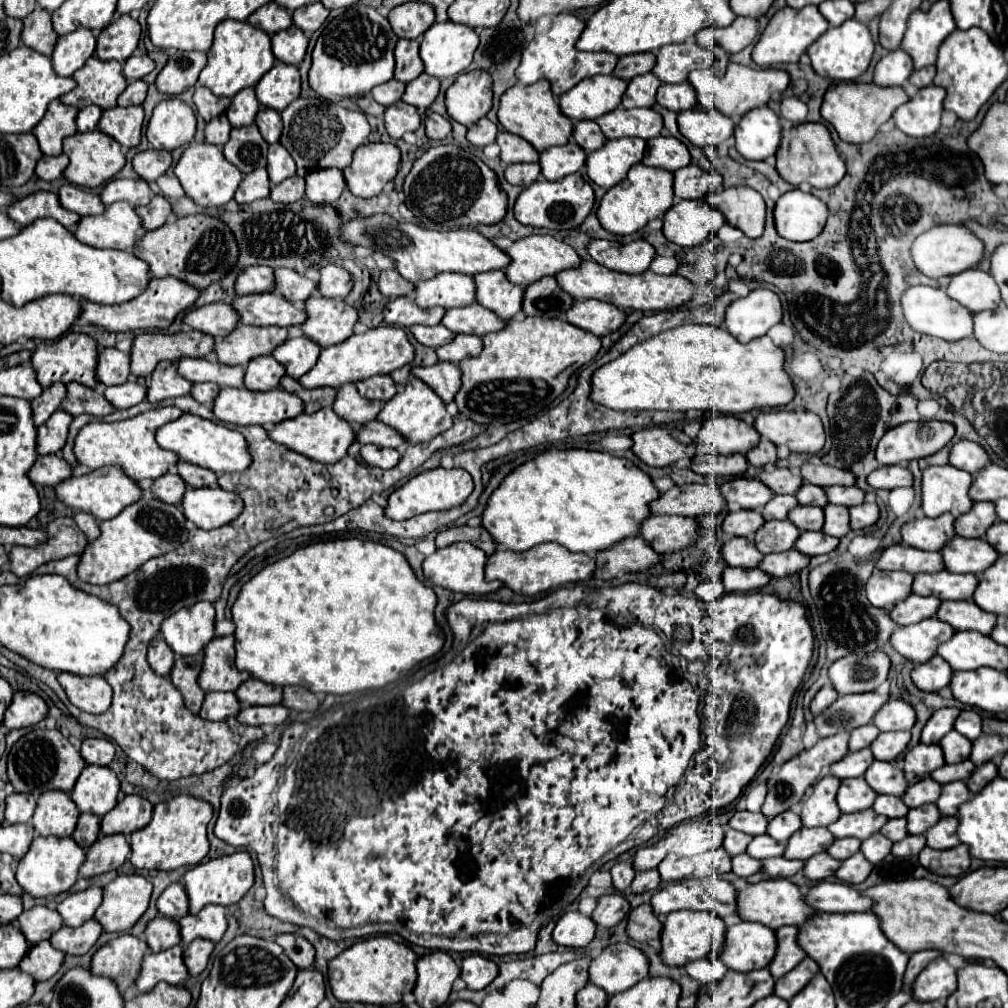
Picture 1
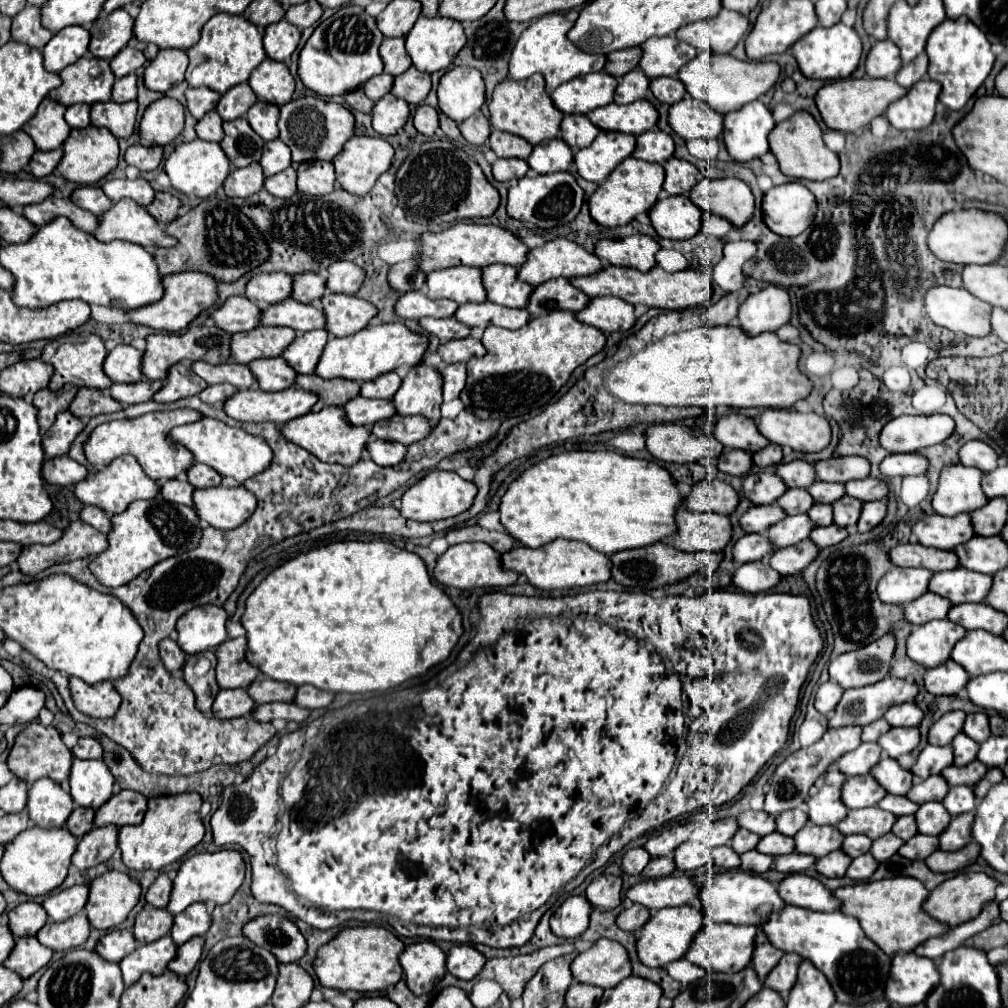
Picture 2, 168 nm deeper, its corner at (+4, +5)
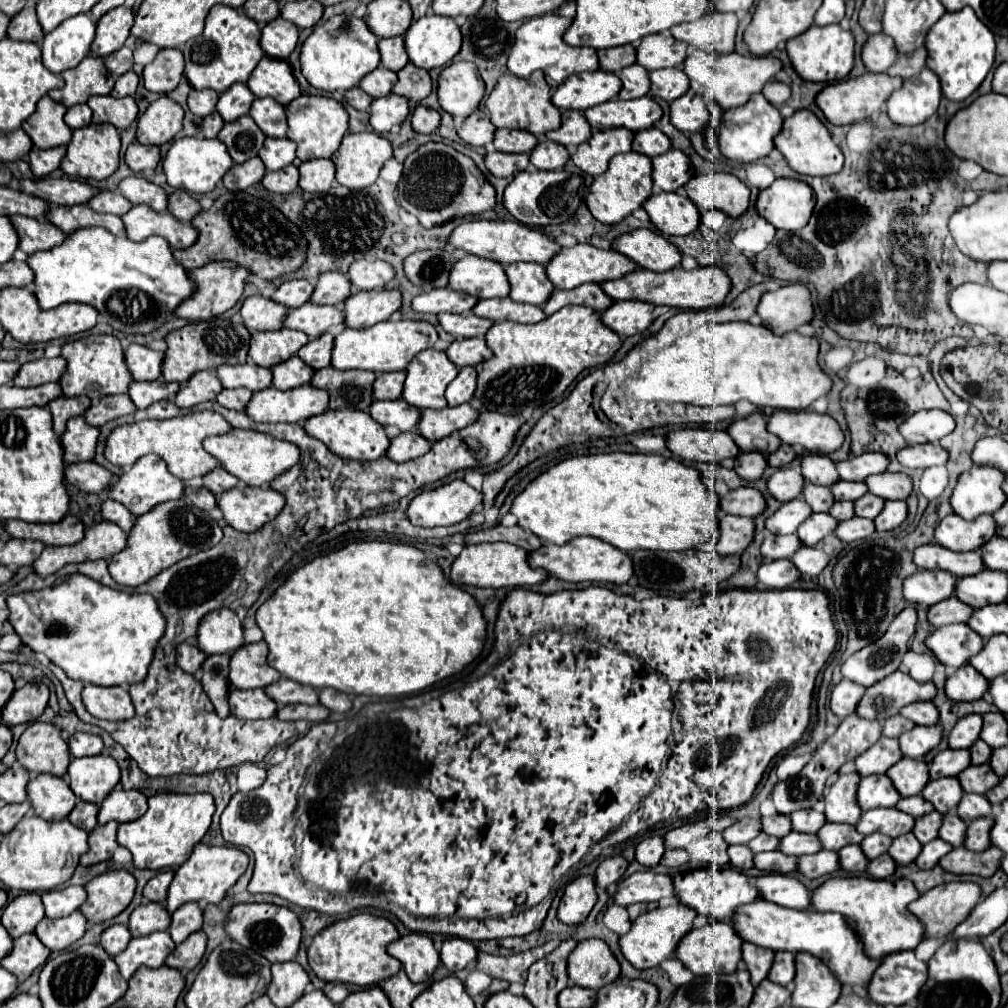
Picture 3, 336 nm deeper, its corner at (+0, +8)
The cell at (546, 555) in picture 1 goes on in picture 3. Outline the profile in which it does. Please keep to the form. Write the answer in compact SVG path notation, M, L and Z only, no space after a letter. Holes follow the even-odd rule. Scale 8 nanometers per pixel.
M576 537L570 543L558 547L558 545L542 545L542 549L534 551L530 555L532 567L546 569L552 577L564 579L564 581L590 581L590 583L614 583L622 585L632 577L632 557L606 541L600 541L596 537Z

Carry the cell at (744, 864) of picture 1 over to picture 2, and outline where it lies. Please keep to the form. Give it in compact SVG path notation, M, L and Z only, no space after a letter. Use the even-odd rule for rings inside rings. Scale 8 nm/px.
M748 850L748 852L744 852L744 854L740 856L740 860L742 860L740 868L742 868L744 872L762 874L762 872L766 872L766 870L772 868L772 856L760 854L758 850Z

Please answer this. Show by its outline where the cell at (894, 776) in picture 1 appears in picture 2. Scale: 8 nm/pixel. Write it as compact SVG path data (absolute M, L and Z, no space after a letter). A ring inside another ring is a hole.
M882 756L876 768L872 768L872 776L890 794L906 794L912 786L912 772L900 768L900 764L890 756Z

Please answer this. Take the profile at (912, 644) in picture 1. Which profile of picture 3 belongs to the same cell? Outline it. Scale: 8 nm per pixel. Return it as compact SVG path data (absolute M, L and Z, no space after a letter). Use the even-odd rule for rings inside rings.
M960 623L938 627L926 639L926 645L942 665L946 665L948 669L958 669L960 665L966 665L972 659L972 655L976 655L982 649L984 641L968 625Z

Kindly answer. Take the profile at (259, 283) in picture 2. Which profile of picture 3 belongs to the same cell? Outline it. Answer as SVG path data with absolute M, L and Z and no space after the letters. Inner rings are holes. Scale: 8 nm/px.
M290 279L276 289L272 299L286 307L298 307L298 305L304 305L310 301L312 289L314 289L314 285L306 279Z

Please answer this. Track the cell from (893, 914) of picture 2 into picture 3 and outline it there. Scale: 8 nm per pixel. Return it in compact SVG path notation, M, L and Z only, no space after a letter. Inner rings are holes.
M830 877L824 885L812 891L812 907L816 911L836 911L840 913L852 929L856 929L856 935L860 937L864 951L872 959L882 959L890 953L916 949L916 945L924 939L922 923L908 911L908 903L916 901L920 893L908 879L872 879L872 877Z

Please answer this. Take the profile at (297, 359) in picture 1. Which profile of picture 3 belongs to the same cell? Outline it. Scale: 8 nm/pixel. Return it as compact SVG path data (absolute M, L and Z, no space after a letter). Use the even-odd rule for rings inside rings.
M324 333L318 339L306 343L298 351L298 355L312 369L324 369L324 367L330 367L332 363L332 347L334 347L334 337L330 333Z

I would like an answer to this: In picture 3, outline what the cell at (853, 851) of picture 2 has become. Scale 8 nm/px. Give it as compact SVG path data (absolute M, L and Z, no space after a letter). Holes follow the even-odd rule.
M872 833L872 835L864 837L864 841L860 843L860 847L862 847L862 851L864 851L864 855L866 855L868 859L876 859L876 857L880 857L880 855L888 853L888 849L890 849L892 841L894 841L894 839L892 839L892 837L888 837L888 835Z

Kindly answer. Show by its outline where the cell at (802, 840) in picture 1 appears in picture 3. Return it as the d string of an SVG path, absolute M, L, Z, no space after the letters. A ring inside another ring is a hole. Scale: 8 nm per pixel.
M826 823L824 829L818 831L818 837L822 841L822 847L832 851L840 851L846 845L860 843L864 839L864 835L858 833L854 825L844 825L844 823Z

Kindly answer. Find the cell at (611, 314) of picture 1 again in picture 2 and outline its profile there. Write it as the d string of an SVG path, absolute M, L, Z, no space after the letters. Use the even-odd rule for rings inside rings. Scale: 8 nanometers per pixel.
M604 296L604 298L590 298L588 306L580 312L576 312L576 318L582 324L594 326L606 334L610 332L622 332L634 326L636 316L634 316L634 306L630 306L624 300L618 300L614 296Z

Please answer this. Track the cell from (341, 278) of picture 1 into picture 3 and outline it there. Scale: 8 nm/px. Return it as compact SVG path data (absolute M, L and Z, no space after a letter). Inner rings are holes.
M358 259L350 265L348 279L352 281L356 291L362 289L384 289L388 281L394 277L394 267L386 261L366 261Z

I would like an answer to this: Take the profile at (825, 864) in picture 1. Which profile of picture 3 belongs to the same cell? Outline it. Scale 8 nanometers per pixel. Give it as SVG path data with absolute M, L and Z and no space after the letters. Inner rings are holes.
M860 845L842 847L838 851L838 855L840 855L840 867L844 871L860 871L860 873L866 873L868 859L864 857L864 851L860 849Z

